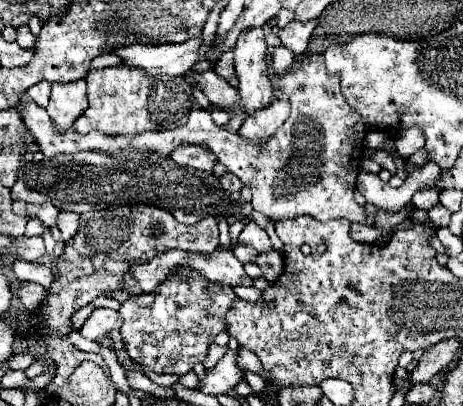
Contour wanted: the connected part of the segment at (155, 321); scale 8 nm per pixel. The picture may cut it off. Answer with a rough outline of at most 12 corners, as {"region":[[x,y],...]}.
{"region":[[194,271],[120,307],[128,355],[158,375],[204,363],[232,289]]}

